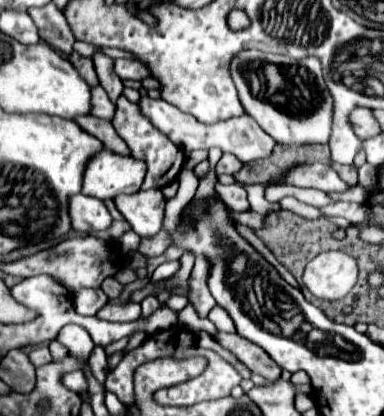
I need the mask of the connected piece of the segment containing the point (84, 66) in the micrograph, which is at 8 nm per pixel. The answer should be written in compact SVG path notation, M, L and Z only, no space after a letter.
M73 52L73 54L69 56L69 60L71 60L71 64L77 68L77 72L85 78L85 82L87 82L89 86L97 86L97 84L99 84L99 78L97 78L97 74L95 74L95 68L93 68L91 58L85 58L85 56Z

